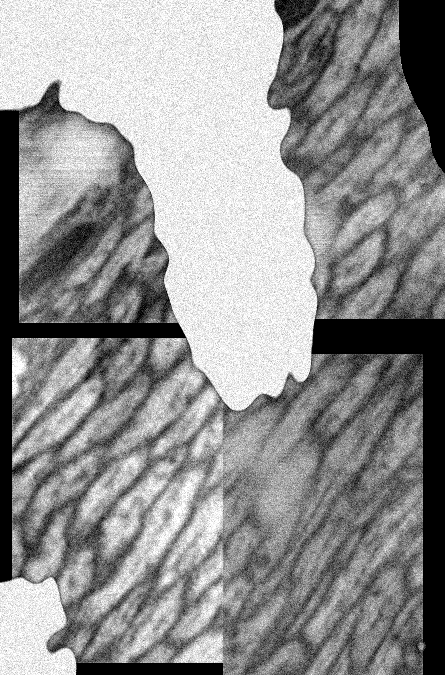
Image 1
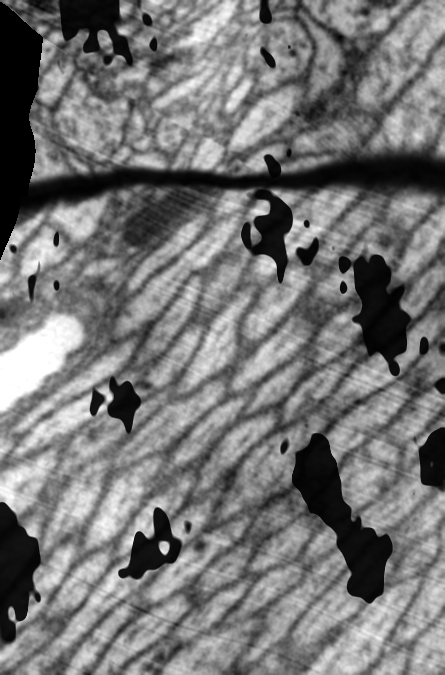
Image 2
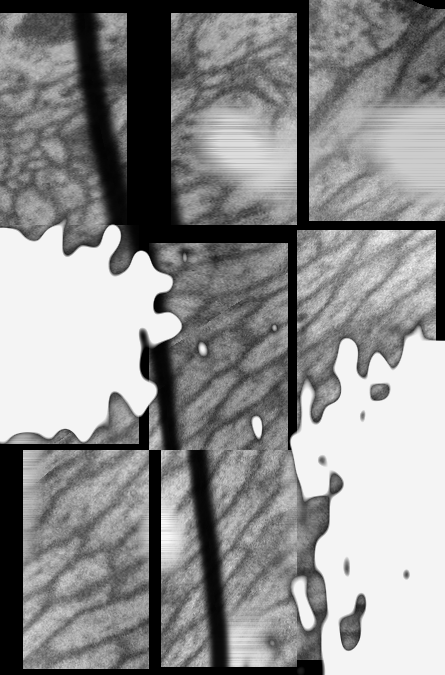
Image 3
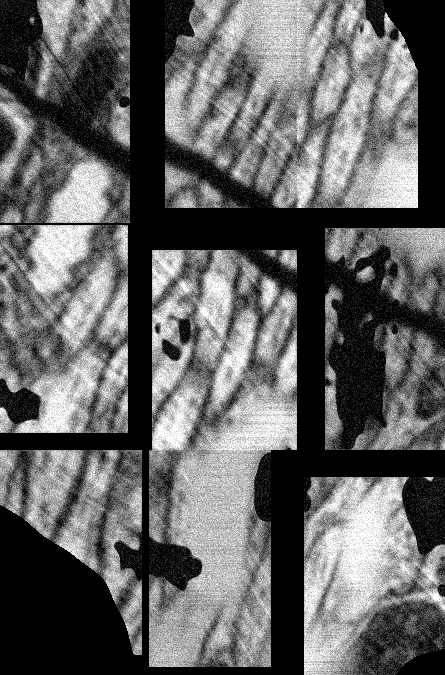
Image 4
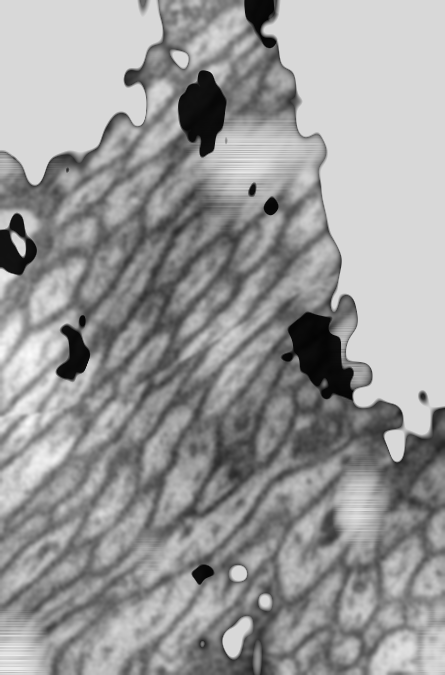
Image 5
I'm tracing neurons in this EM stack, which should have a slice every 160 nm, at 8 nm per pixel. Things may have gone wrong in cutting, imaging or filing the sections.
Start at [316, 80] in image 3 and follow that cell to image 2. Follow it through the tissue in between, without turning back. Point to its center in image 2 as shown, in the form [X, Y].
[332, 54]

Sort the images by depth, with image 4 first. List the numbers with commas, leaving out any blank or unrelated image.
4, 5, 1, 2, 3

